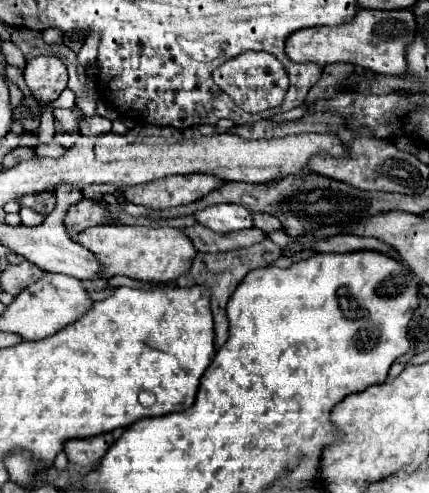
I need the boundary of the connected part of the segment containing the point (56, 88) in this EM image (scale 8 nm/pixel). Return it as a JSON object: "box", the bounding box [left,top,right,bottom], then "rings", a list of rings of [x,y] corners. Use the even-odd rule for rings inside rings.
{"box":[24,56,68,104],"rings":[[[36,56],[24,68],[24,80],[40,104],[54,102],[68,84],[68,72],[56,56]]]}

